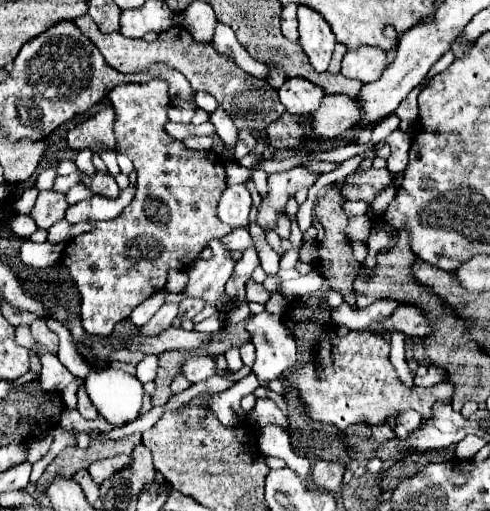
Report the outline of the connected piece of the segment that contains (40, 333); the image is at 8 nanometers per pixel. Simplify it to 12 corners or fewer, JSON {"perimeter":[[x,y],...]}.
{"perimeter":[[38,319],[32,329],[36,343],[54,353],[58,351],[58,337]]}

